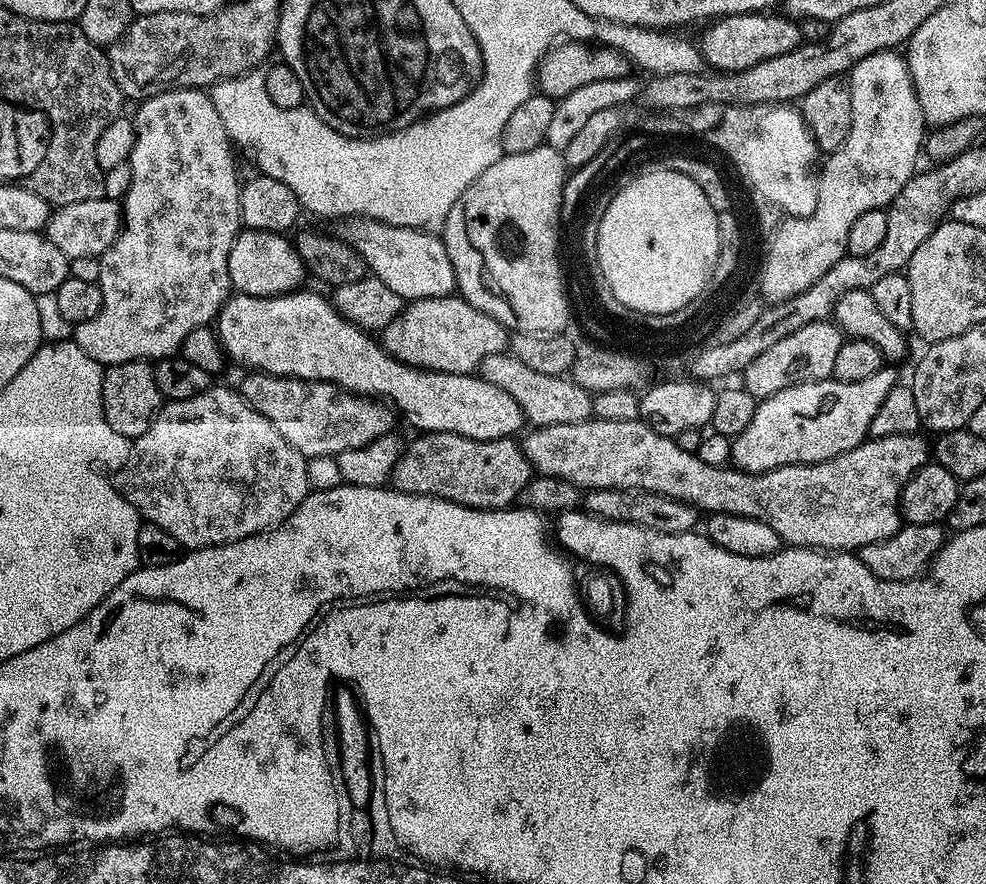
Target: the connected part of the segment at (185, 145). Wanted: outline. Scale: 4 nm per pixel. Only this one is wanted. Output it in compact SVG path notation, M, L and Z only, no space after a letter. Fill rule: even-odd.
M169 88L166 92L158 92L155 96L149 96L147 100L139 101L140 108L134 115L136 125L136 141L132 151L132 185L124 195L122 201L122 220L128 225L128 264L120 268L120 280L108 280L108 284L100 287L104 295L102 310L90 322L82 322L84 328L75 325L74 342L94 362L102 365L121 364L122 362L134 362L135 360L146 360L155 362L175 356L181 351L186 342L186 334L190 330L211 325L216 317L220 315L220 309L233 295L234 289L230 282L230 246L234 246L236 233L241 227L240 222L240 185L242 176L236 173L236 156L232 140L226 134L226 126L222 126L222 118L214 106L211 95L203 88Z

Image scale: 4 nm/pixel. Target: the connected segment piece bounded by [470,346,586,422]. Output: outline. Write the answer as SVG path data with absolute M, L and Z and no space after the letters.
M499 346L480 353L473 361L470 372L480 380L506 386L506 390L516 394L525 403L537 421L574 418L585 411L585 393L570 386L570 382L565 380L563 375L546 370L533 370L532 367L518 362L518 358L506 354Z

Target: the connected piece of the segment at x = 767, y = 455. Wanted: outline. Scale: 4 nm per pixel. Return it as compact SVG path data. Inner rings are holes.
M887 371L870 374L870 378L857 380L811 380L805 384L782 386L765 396L756 397L754 406L746 422L728 437L730 454L727 467L733 472L768 472L771 468L781 468L784 464L799 464L809 460L825 460L835 452L854 446L868 436L870 417L886 386L890 383Z

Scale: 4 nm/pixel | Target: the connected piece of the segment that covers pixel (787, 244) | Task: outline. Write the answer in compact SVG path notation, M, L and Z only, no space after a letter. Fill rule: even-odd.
M887 52L867 56L857 68L852 69L850 79L854 86L854 126L840 149L831 153L819 165L815 207L801 215L784 217L779 226L771 255L767 256L766 261L768 273L764 276L763 284L764 309L781 305L801 293L807 293L811 287L815 287L819 279L826 277L848 255L850 230L856 219L861 214L866 214L866 210L874 210L890 201L906 179L904 171L907 170L908 163L912 160L912 151L916 148L918 116L914 111L904 64L895 55Z

